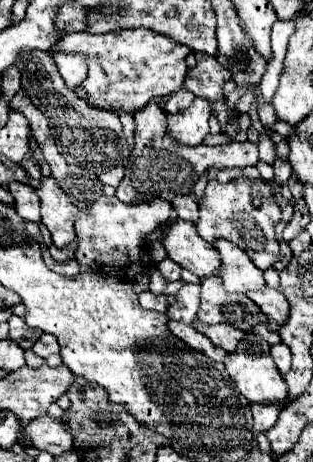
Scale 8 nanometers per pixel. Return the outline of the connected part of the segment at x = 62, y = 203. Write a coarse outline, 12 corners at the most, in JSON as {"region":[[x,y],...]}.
{"region":[[51,177],[35,191],[53,245],[75,239],[79,209]]}

